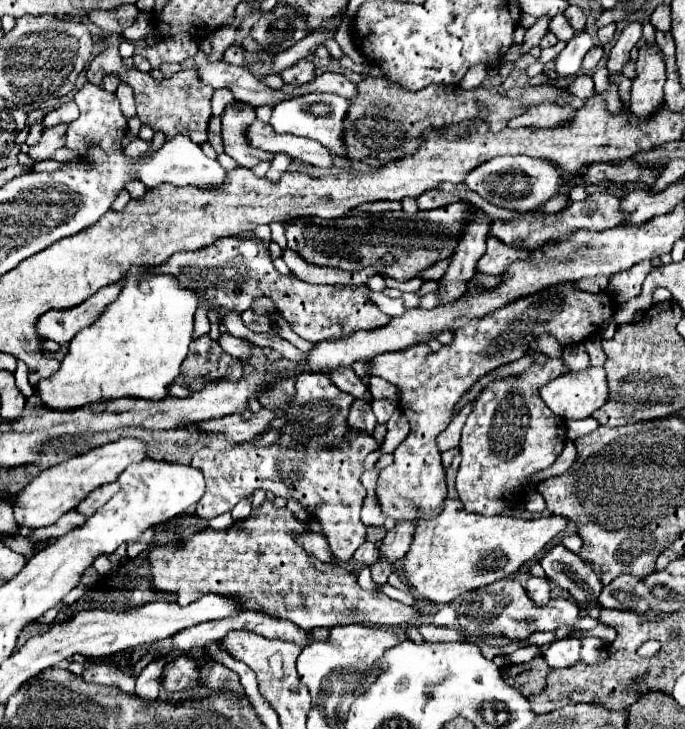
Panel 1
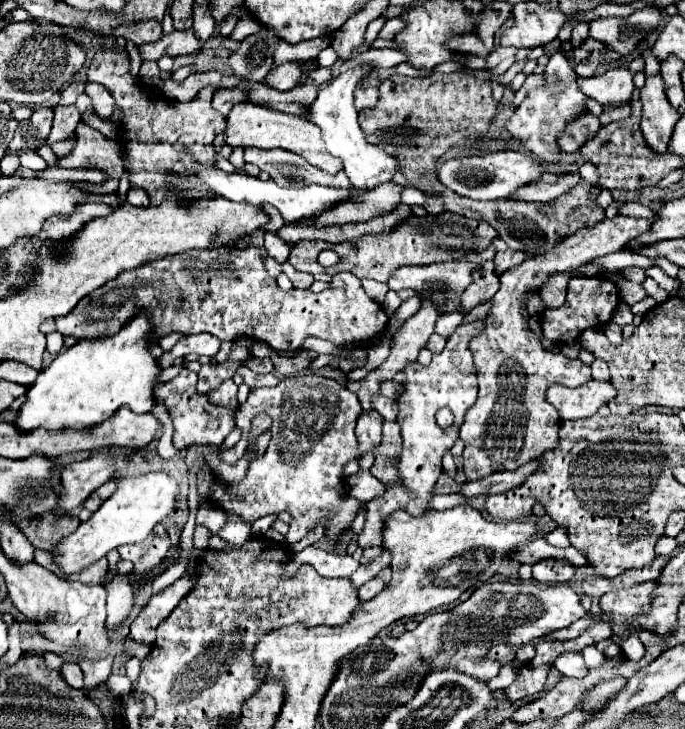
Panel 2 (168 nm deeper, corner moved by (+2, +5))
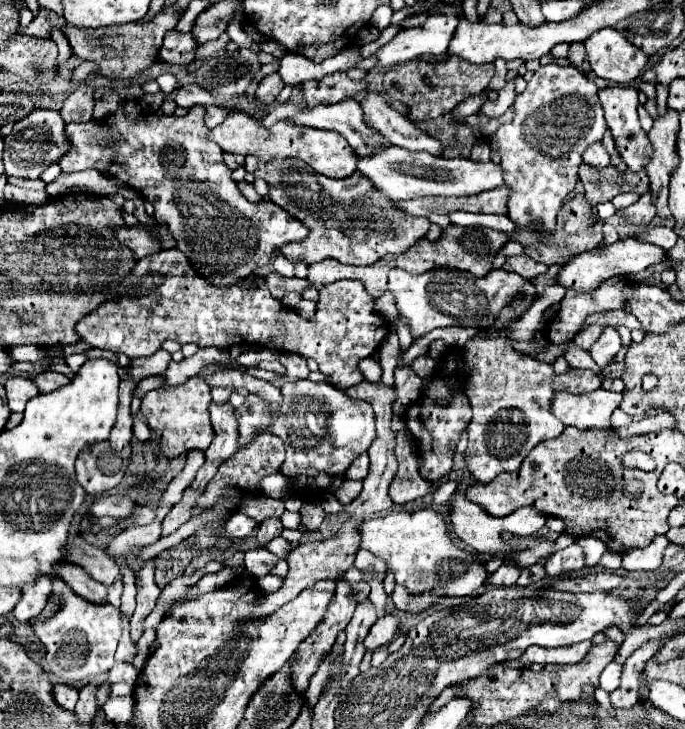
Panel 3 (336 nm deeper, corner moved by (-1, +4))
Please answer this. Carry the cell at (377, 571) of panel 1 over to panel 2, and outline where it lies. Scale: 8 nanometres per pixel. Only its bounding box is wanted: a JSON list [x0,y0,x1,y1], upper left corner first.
[358,575,384,603]

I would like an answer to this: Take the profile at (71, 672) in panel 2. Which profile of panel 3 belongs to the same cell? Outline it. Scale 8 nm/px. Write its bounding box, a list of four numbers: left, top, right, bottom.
[53,684,79,710]

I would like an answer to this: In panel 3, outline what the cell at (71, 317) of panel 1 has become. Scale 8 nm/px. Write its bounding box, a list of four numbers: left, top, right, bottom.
[77,248,389,390]

